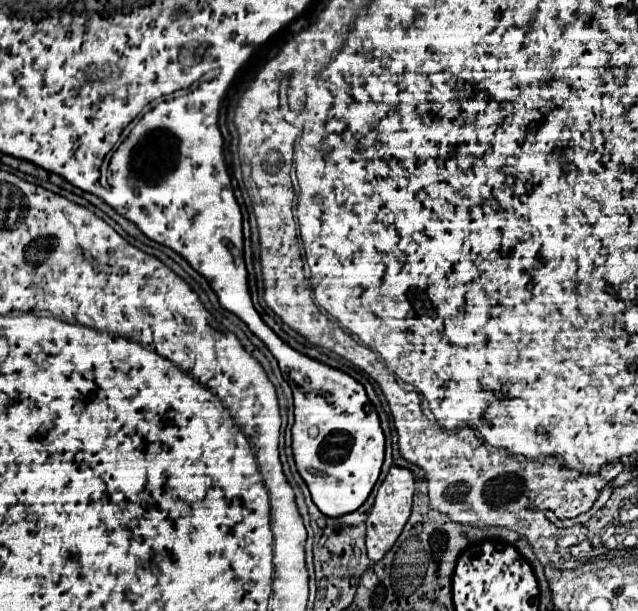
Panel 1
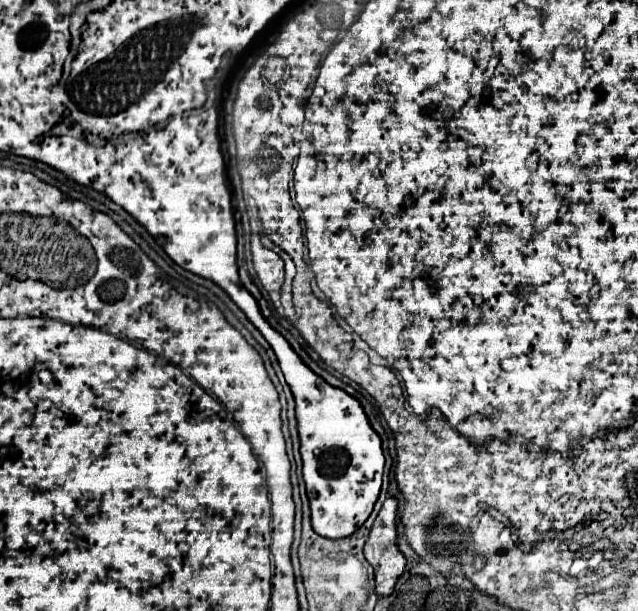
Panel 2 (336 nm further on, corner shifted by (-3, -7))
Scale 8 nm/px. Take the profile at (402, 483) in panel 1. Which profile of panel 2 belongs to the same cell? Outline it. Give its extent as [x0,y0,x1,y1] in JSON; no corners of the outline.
[364,497,406,595]

